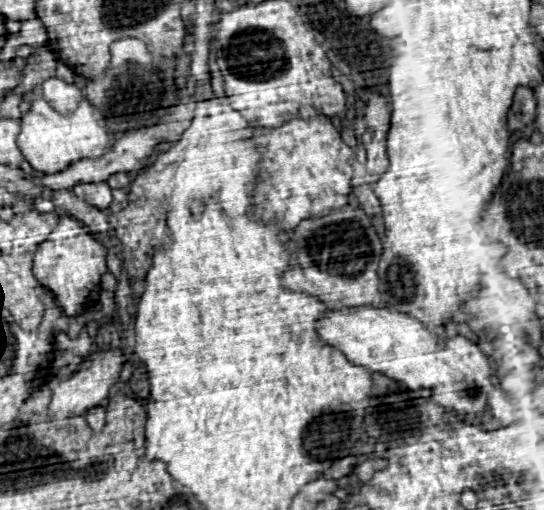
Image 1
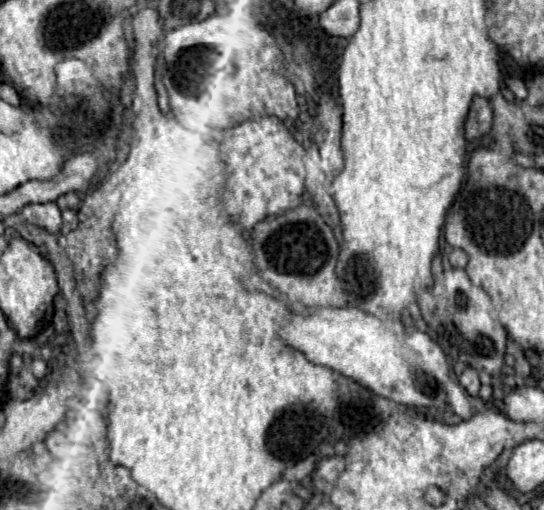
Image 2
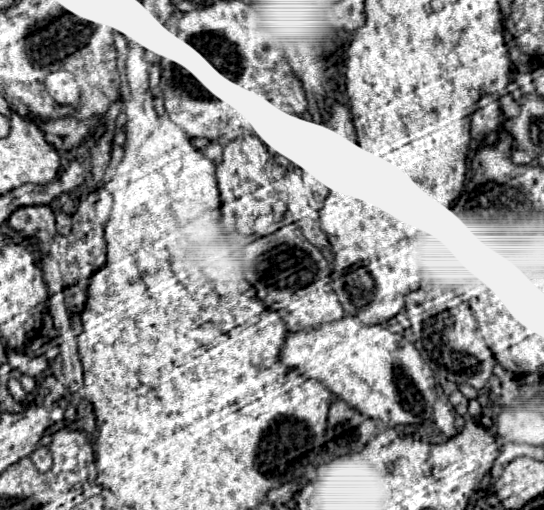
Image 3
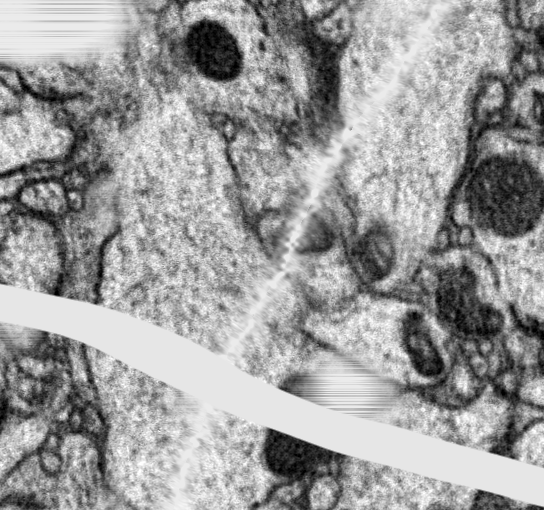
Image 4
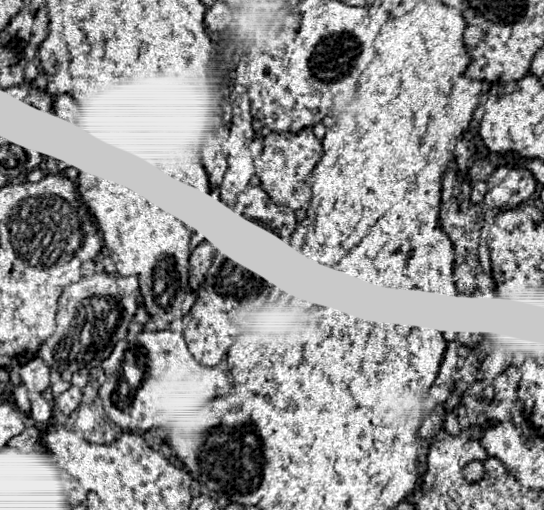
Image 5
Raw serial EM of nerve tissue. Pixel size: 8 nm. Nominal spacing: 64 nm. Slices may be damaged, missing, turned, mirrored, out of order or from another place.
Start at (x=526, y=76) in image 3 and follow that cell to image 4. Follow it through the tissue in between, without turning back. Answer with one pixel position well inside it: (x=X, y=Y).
(x=530, y=60)

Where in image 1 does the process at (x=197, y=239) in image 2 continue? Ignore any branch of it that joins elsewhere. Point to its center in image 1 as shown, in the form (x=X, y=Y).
(x=246, y=407)

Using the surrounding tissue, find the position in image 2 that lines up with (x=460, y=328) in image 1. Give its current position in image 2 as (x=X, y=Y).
(x=419, y=325)

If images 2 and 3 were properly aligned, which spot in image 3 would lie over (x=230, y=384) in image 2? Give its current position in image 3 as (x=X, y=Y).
(x=217, y=404)

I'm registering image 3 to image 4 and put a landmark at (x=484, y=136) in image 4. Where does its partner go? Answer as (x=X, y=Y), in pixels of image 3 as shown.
(x=480, y=156)

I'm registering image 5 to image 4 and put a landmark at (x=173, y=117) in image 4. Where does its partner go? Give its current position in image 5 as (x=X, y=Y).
(x=378, y=119)

